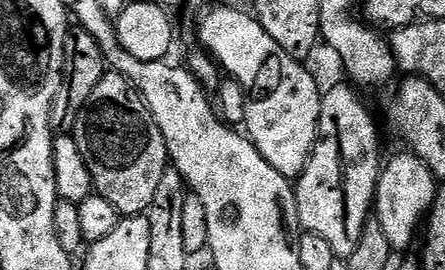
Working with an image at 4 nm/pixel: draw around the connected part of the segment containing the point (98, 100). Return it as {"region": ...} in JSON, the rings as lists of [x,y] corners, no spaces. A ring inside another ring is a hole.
{"region":[[[104,71],[101,82],[93,86],[93,94],[89,94],[89,102],[85,102],[83,112],[77,114],[73,135],[91,175],[94,195],[105,198],[105,202],[109,202],[109,206],[113,206],[120,217],[146,214],[153,202],[153,193],[161,182],[161,174],[165,174],[169,167],[167,147],[161,138],[161,130],[157,130],[153,122],[151,111],[143,102],[143,97],[122,74]]]}

